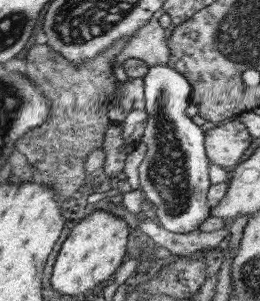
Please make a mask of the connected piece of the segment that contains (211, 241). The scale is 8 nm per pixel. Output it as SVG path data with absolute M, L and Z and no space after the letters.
M144 217L139 223L139 230L153 240L157 246L167 248L170 254L177 256L191 255L207 247L215 247L228 233L227 226L210 232L202 232L198 229L188 233L172 233L161 225L155 224L151 219Z

